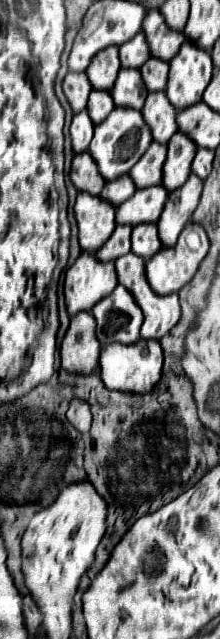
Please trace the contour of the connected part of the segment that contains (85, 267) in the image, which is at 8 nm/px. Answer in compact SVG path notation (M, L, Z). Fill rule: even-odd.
M82 253L66 271L64 299L68 315L90 311L100 299L108 297L118 285L114 263L100 263L90 253Z

